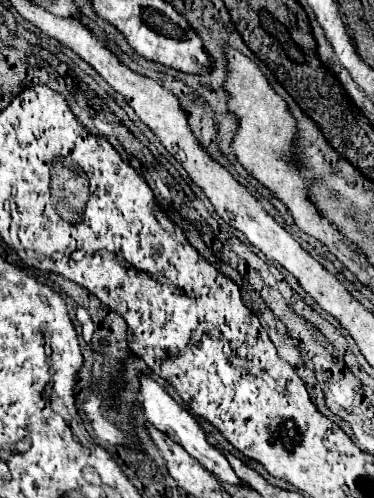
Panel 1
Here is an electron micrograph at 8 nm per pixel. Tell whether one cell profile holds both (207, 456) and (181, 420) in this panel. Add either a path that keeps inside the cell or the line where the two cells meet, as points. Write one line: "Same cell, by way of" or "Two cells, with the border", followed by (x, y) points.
Same cell, by way of (193, 430)

